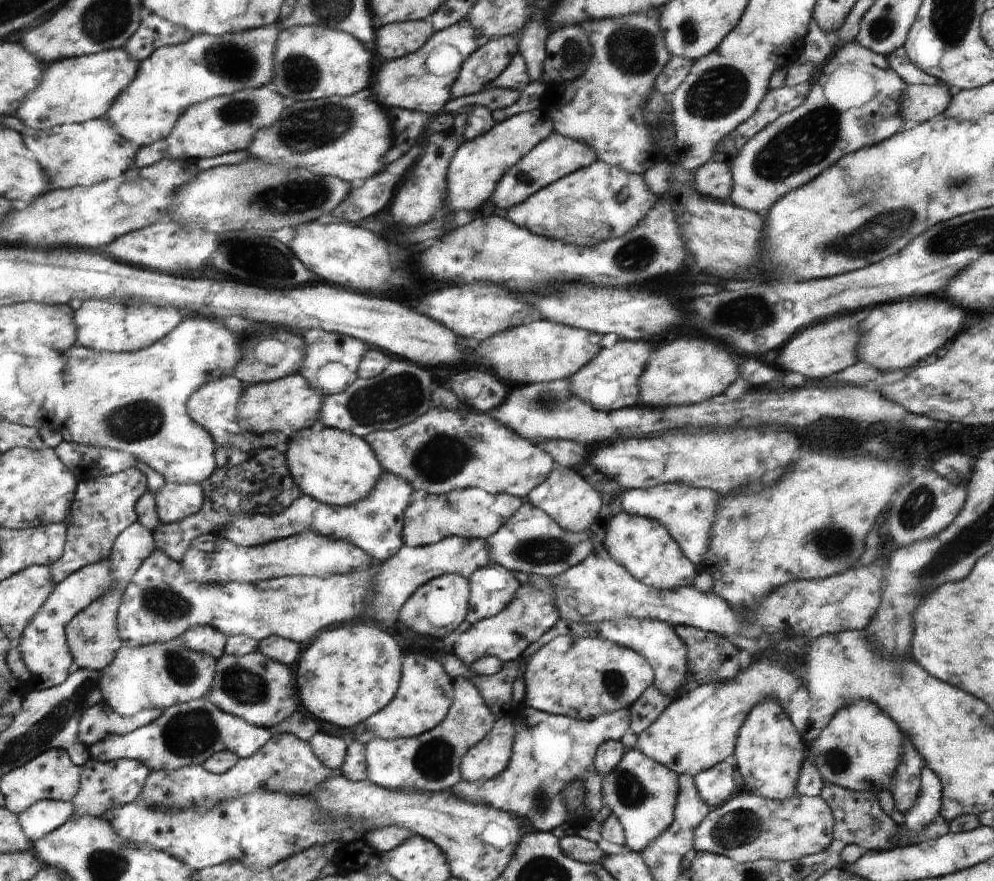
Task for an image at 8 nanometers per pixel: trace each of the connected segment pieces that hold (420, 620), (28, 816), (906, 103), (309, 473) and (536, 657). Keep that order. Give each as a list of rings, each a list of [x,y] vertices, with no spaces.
[[[448,574],[423,584],[400,608],[400,624],[412,632],[430,638],[444,638],[452,634],[467,619],[471,607],[471,582],[468,577]]]
[[[48,799],[36,802],[20,814],[28,838],[35,843],[51,832],[63,827],[76,816],[74,801]]]
[[[945,83],[908,85],[900,100],[900,112],[907,121],[920,124],[943,114],[951,106],[953,90]]]
[[[315,425],[306,428],[288,440],[285,452],[291,475],[302,490],[322,504],[330,506],[352,506],[374,491],[384,470],[374,449],[367,441],[354,433],[338,428]]]
[[[562,635],[542,645],[540,650],[527,659],[523,678],[526,684],[526,707],[553,715],[590,720],[615,710],[630,710],[636,700],[653,685],[655,671],[646,657],[624,645],[614,644],[603,637]]]

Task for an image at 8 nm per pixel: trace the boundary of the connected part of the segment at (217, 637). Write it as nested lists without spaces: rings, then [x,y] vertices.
[[[195,626],[184,634],[188,646],[200,650],[204,654],[210,654],[212,658],[220,660],[227,653],[229,636],[212,626]]]

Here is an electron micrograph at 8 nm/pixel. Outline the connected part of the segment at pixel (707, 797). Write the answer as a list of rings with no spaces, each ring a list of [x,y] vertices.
[[[735,755],[731,756],[732,760],[723,760],[722,763],[715,764],[714,767],[708,771],[700,772],[700,775],[695,776],[695,785],[699,789],[700,796],[709,805],[718,807],[728,801],[728,797],[734,796],[734,762],[736,762]]]

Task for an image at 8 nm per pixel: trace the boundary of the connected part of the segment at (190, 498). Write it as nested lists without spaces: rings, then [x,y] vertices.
[[[167,482],[157,494],[160,518],[168,524],[186,520],[204,508],[206,499],[204,488],[200,484]]]

